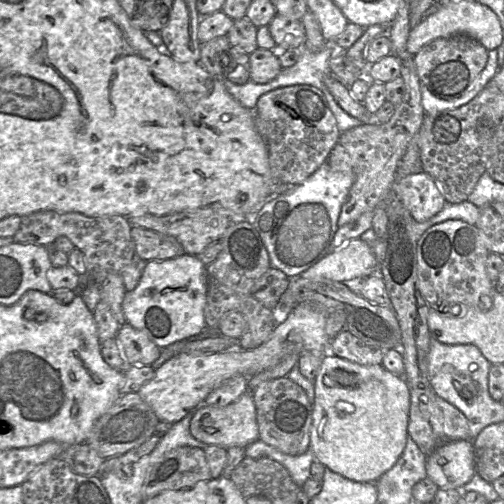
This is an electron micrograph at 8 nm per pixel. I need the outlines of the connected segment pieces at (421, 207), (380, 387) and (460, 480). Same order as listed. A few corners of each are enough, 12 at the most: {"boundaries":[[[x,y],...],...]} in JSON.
{"boundaries":[[[423,171],[395,181],[393,191],[416,222],[446,203]],[[325,354],[309,449],[375,483],[407,441],[410,393],[382,364]],[[446,443],[426,457],[439,488],[464,486],[476,474],[473,443]]]}

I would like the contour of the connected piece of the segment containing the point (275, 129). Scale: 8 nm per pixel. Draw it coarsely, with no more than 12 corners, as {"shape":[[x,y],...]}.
{"shape":[[307,84],[261,95],[254,114],[276,184],[303,183],[341,133]]}

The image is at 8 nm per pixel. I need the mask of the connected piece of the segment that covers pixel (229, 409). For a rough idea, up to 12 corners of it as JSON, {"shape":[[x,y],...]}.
{"shape":[[253,392],[206,405],[190,433],[207,445],[246,448],[259,439]]}

